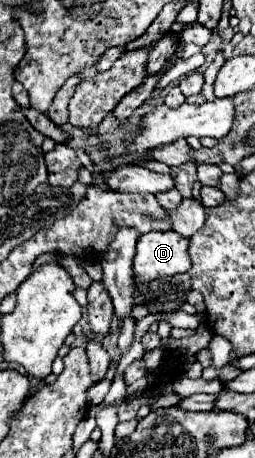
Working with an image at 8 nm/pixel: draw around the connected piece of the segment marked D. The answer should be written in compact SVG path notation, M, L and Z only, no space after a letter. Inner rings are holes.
M151 230L137 240L137 254L133 262L135 276L155 280L159 276L173 276L191 268L189 238L173 230Z

